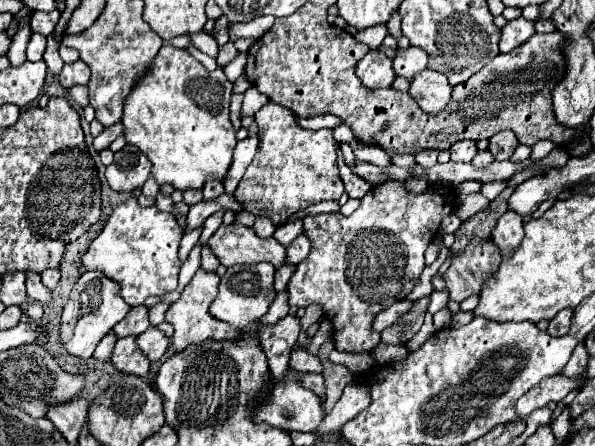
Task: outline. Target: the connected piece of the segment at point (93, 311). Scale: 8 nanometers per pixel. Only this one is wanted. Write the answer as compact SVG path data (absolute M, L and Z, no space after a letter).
M86 272L78 278L74 284L68 302L62 308L60 314L60 344L66 348L68 354L78 356L78 358L90 358L96 350L96 344L118 324L130 310L128 304L118 294L120 288L112 284L112 280L104 280L100 272Z

